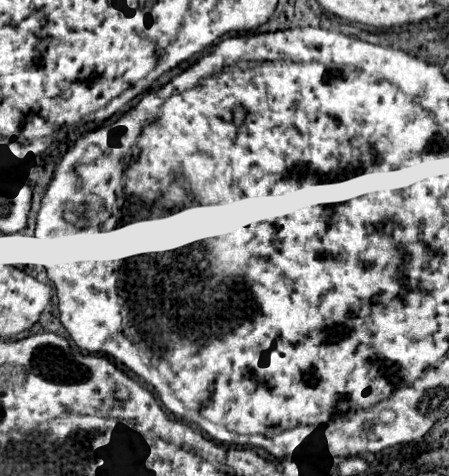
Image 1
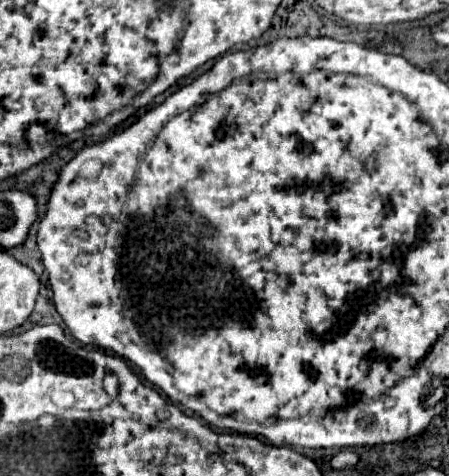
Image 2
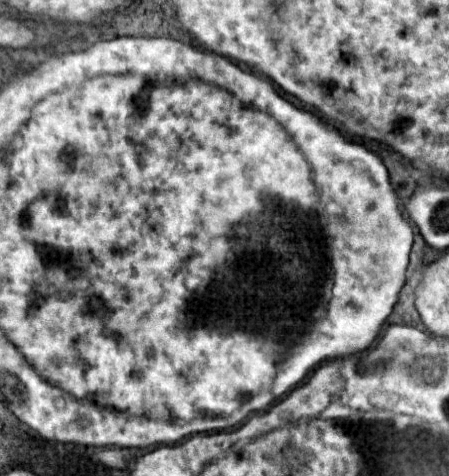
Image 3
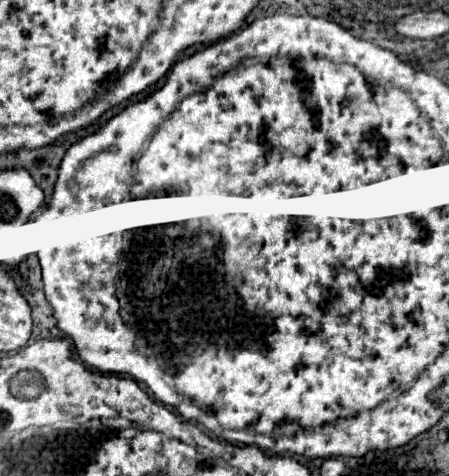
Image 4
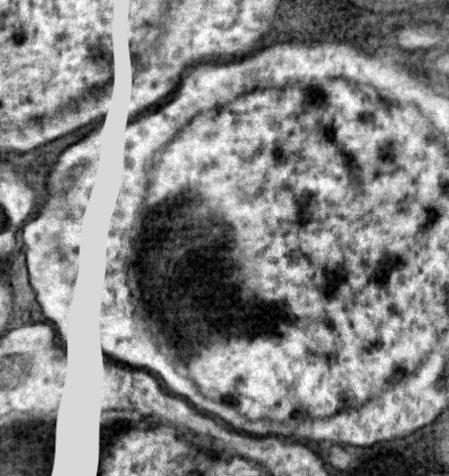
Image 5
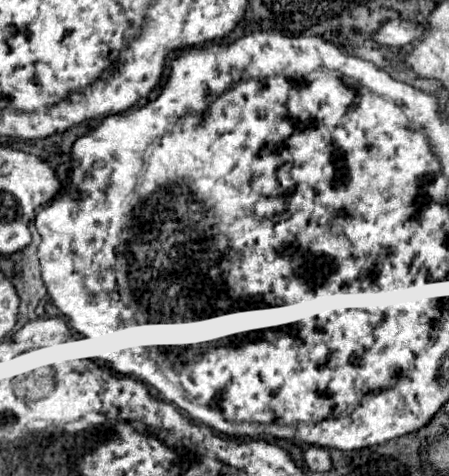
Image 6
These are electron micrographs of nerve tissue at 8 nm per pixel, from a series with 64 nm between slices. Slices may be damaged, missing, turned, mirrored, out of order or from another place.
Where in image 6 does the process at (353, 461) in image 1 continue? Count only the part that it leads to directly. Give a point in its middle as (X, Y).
(318, 459)

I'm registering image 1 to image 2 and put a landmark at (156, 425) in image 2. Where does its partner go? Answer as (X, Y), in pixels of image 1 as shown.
(159, 439)

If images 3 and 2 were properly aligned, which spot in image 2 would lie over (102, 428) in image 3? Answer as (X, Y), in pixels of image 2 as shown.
(346, 428)

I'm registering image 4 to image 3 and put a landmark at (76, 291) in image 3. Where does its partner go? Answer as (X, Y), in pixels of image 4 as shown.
(375, 307)

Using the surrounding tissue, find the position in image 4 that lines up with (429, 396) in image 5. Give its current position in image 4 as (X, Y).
(424, 405)

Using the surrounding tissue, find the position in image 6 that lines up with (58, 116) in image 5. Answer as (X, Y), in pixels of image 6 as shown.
(67, 109)

